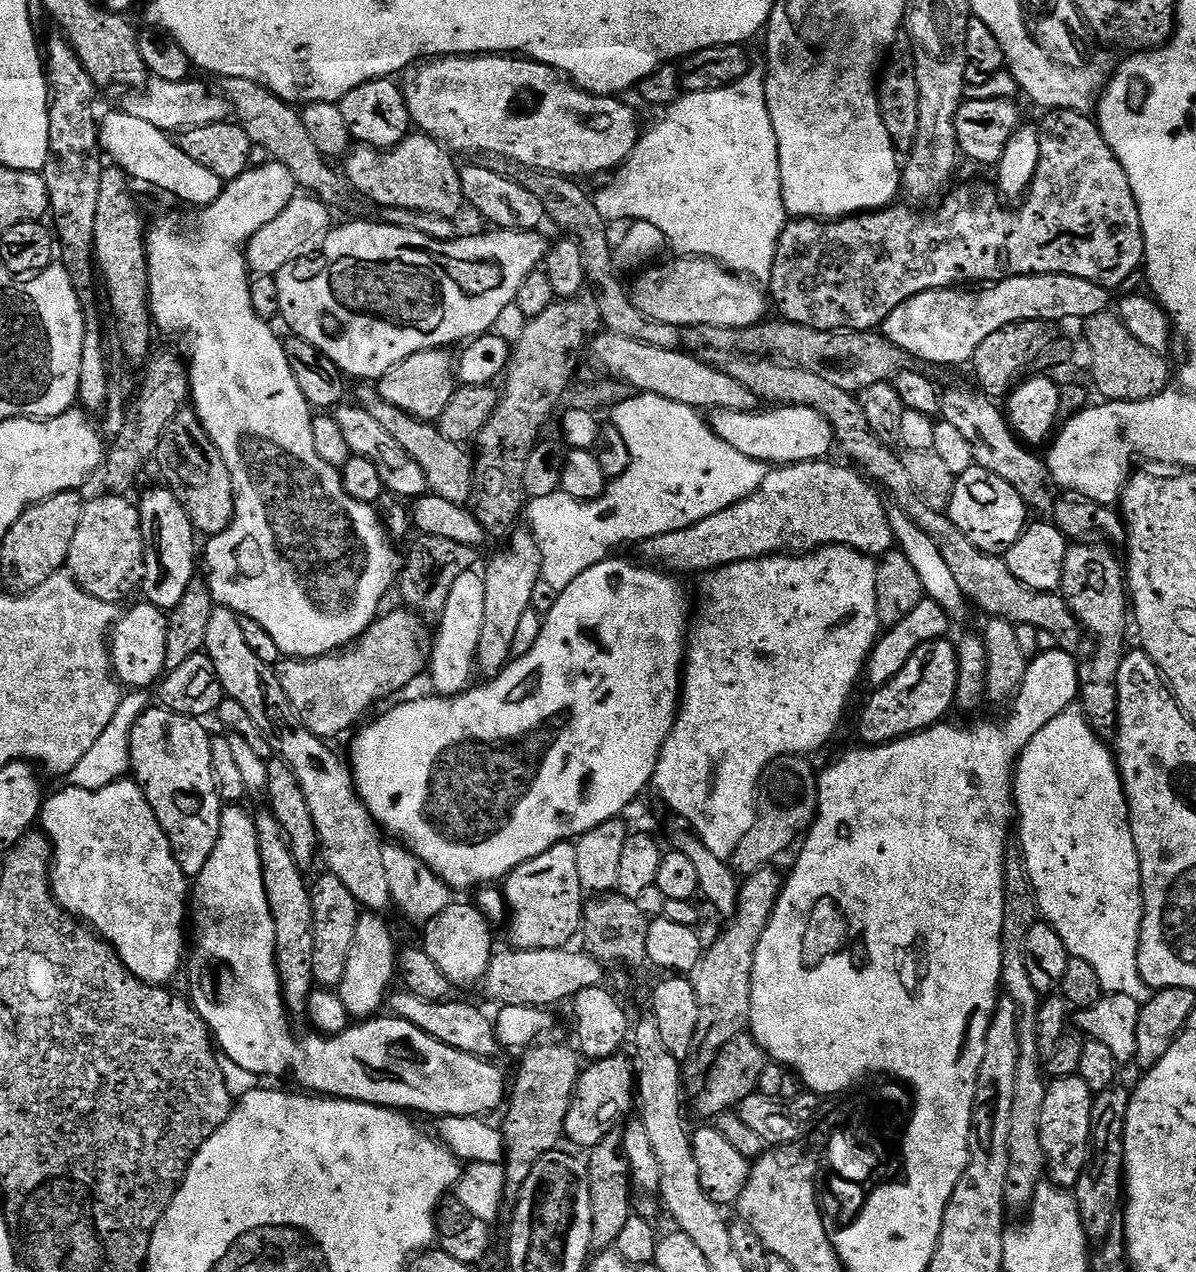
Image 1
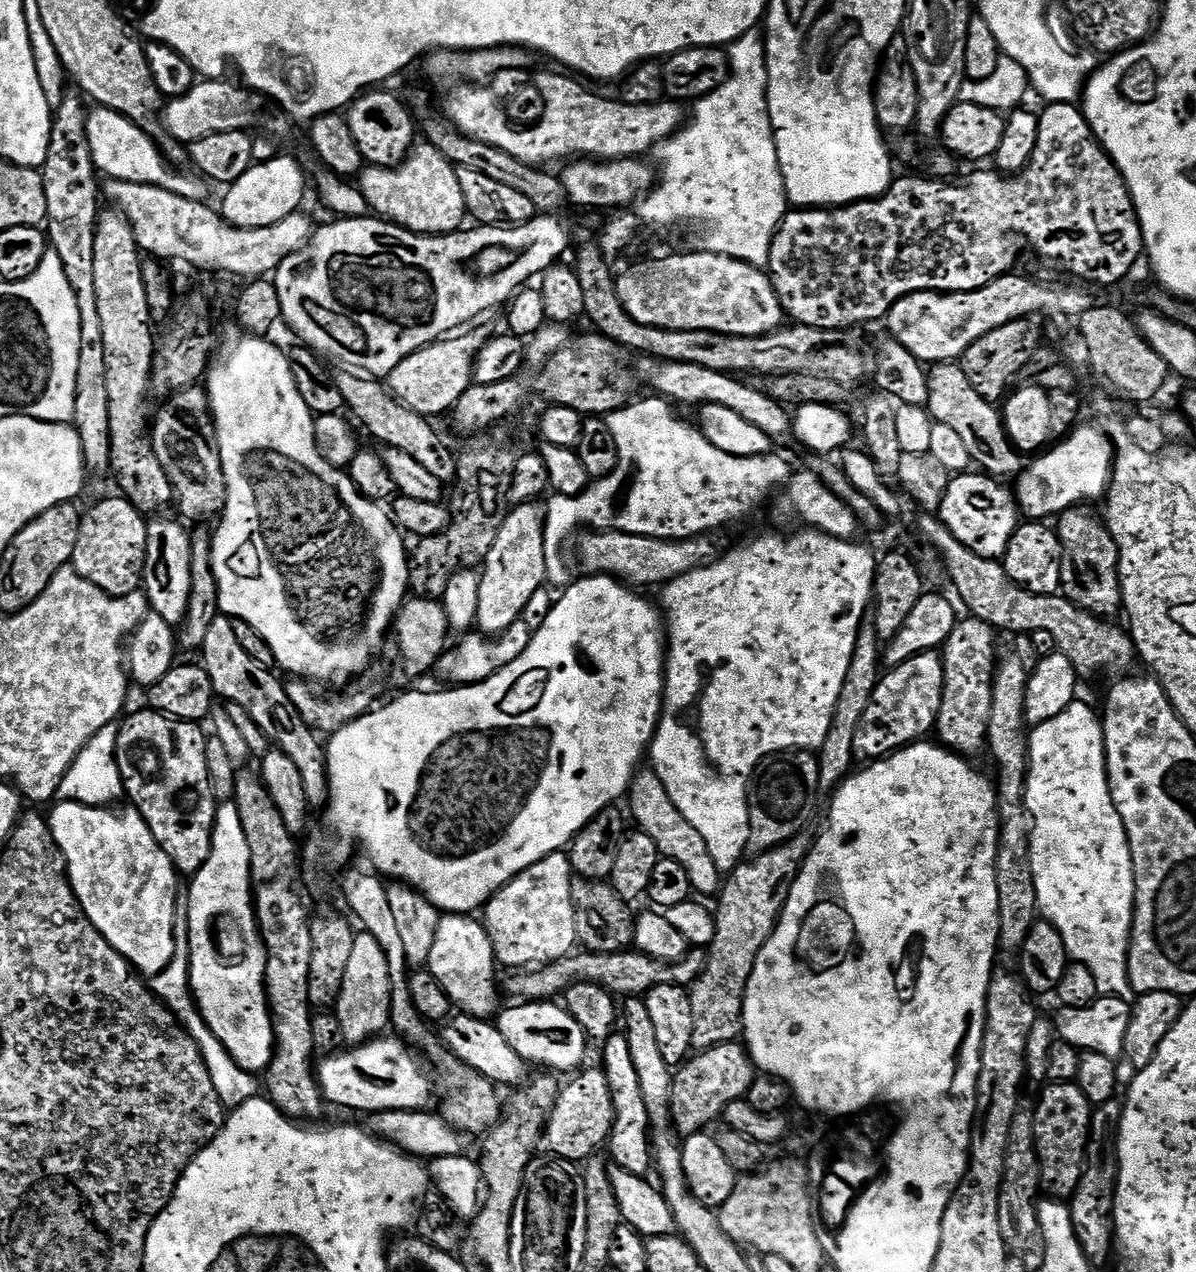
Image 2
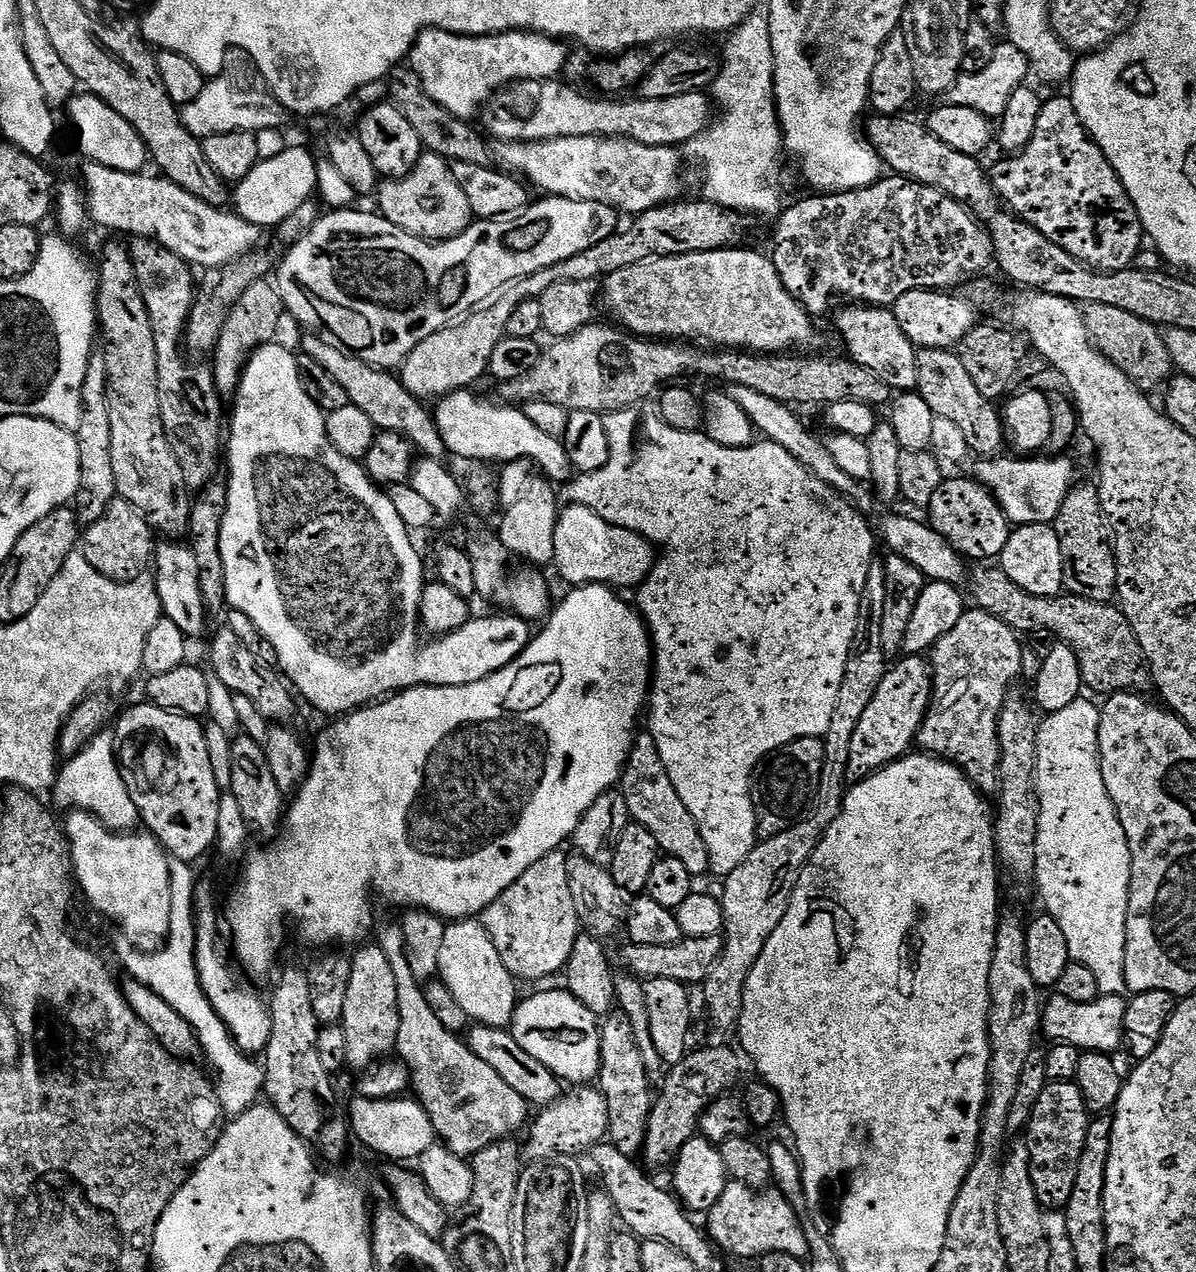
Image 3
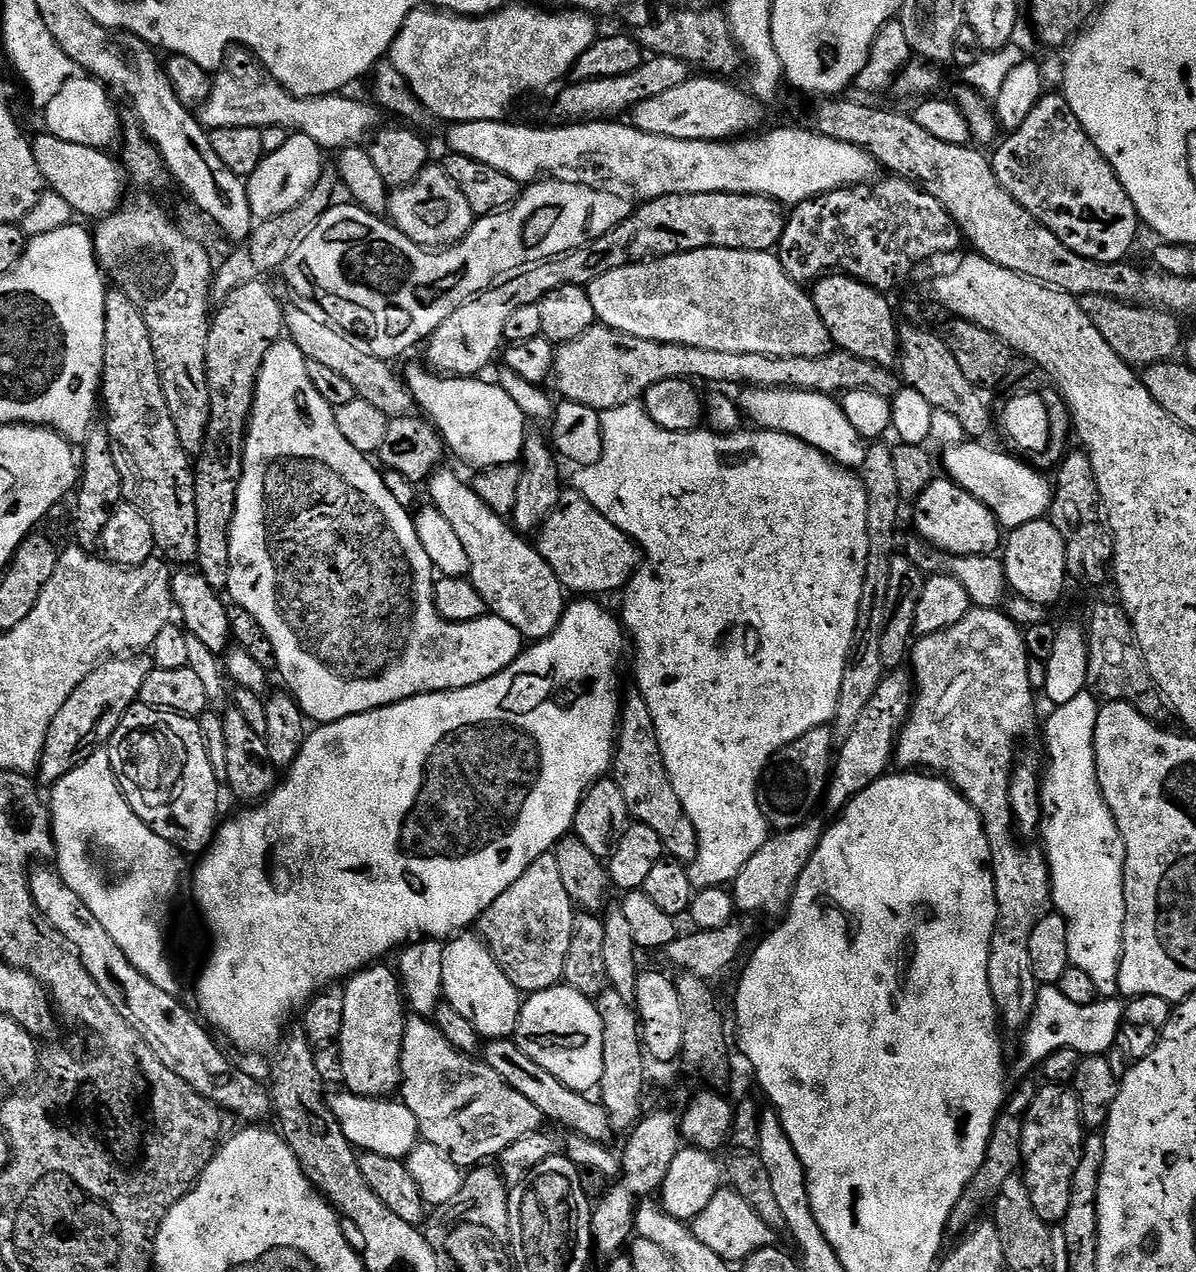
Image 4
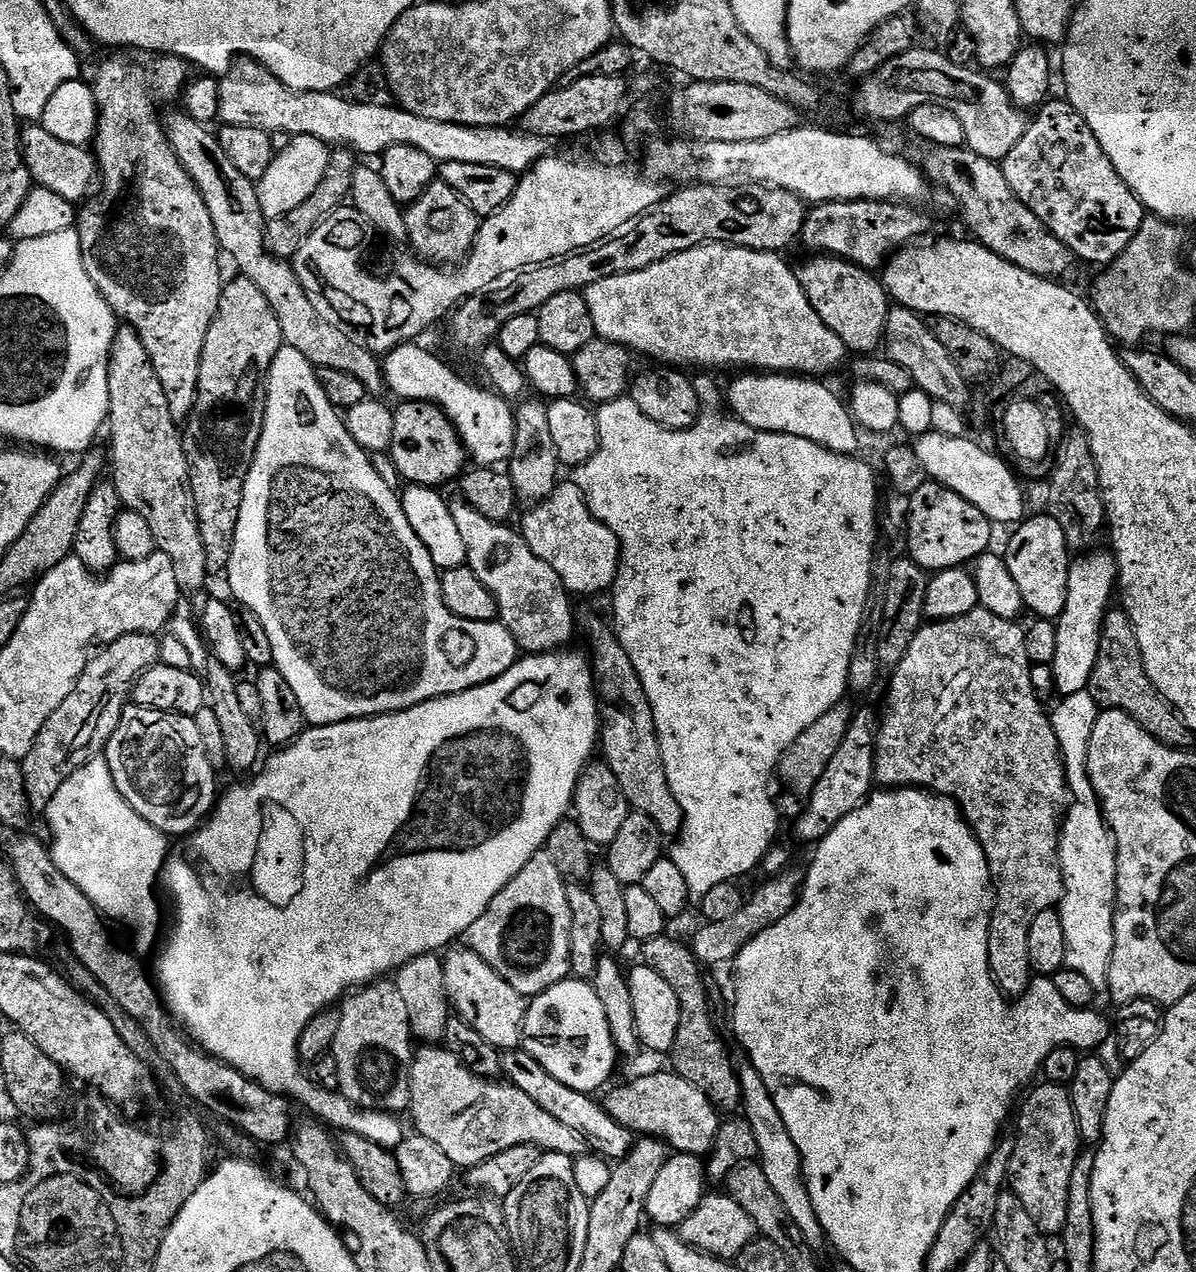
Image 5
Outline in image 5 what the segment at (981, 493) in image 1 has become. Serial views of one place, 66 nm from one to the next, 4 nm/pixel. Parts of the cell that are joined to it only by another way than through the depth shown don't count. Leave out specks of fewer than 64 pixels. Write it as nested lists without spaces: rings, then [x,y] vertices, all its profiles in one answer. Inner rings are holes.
[[[926,482],[914,493],[907,497],[908,504],[908,552],[907,555],[918,567],[935,574],[946,570],[947,568],[958,568],[975,561],[976,557],[981,556],[983,552],[989,551],[992,540],[992,531],[994,525],[992,521],[978,510],[978,506],[970,506],[966,498],[954,494],[946,486],[935,482]]]

